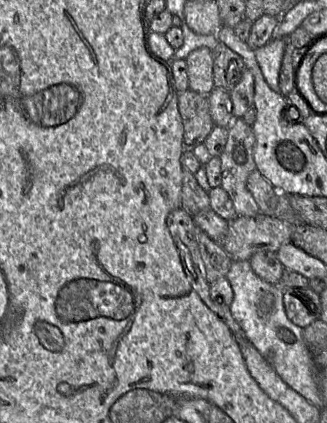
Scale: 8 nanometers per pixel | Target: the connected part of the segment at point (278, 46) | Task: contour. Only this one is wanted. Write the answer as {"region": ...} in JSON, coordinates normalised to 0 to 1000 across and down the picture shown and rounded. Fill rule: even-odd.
{"region":[[[829,92],[807,109],[774,118],[813,196],[844,220],[856,220],[853,173],[878,95]]]}

